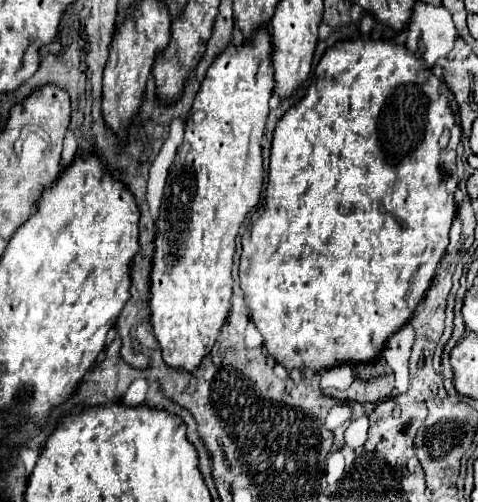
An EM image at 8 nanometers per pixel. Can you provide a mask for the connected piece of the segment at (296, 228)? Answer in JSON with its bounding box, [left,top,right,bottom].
[239,37,461,373]

